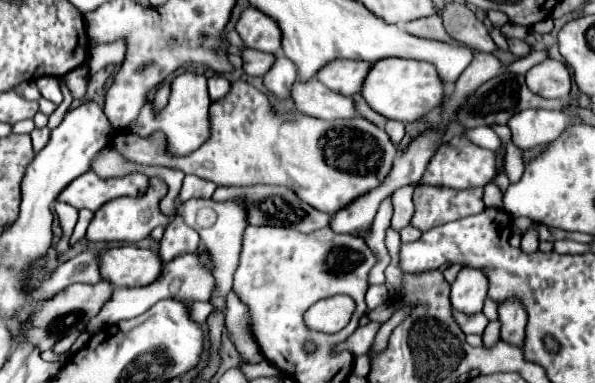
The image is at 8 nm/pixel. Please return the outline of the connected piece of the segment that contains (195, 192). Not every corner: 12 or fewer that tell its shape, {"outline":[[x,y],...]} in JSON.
{"outline":[[185,176],[179,204],[189,198],[211,198],[215,182]]}

